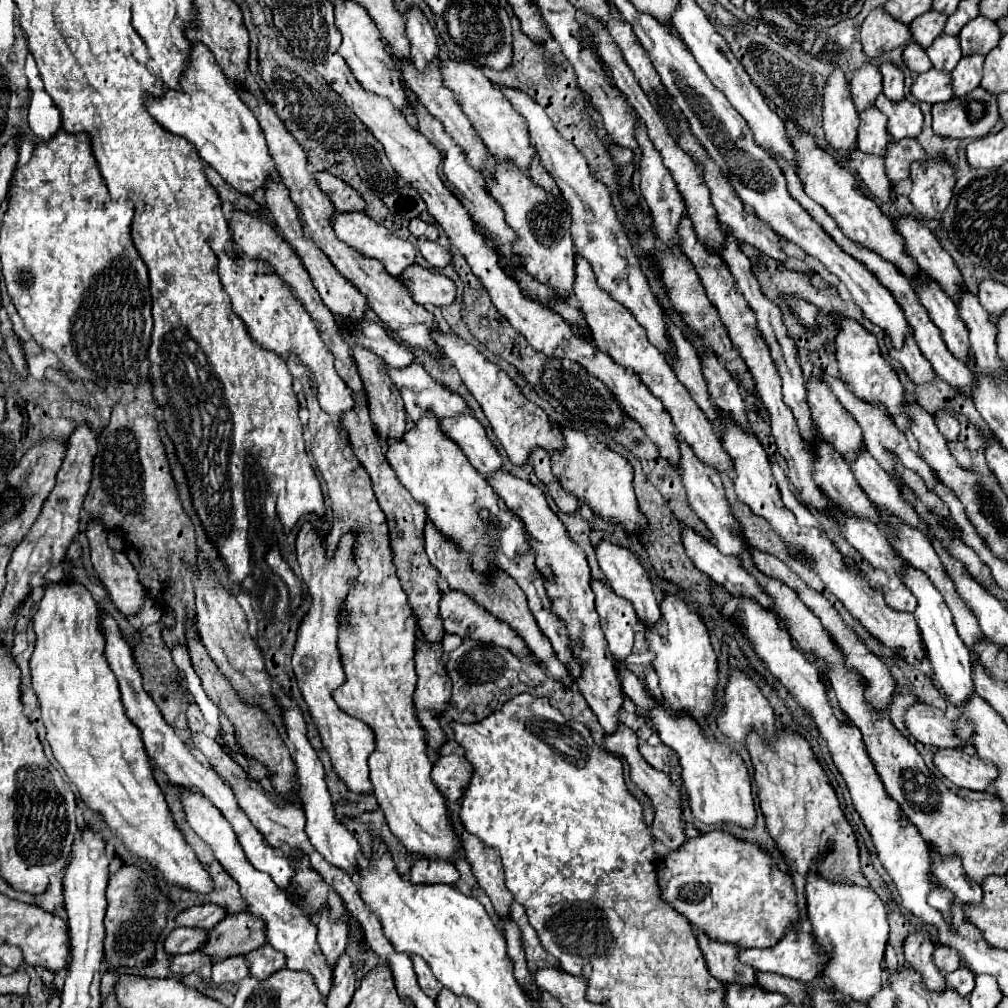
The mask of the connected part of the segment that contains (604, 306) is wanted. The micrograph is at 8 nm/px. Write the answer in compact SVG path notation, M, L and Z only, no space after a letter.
M577 256L577 270L575 272L577 272L577 280L575 280L573 292L575 292L575 298L581 302L581 312L585 314L587 324L591 326L595 346L603 354L611 356L617 364L631 368L641 378L641 382L645 382L645 386L651 390L651 394L661 398L665 410L669 412L669 416L675 424L679 438L685 438L685 442L695 450L695 454L703 462L713 464L719 472L723 472L723 470L729 472L731 470L729 454L725 454L719 438L713 434L713 426L709 426L705 412L693 402L693 398L689 396L685 386L681 386L681 382L673 374L673 368L665 362L663 354L649 342L645 328L633 318L633 314L629 314L629 310L625 306L621 306L609 292L605 292L597 284L597 278L595 278L595 274L589 268L589 262L585 258Z

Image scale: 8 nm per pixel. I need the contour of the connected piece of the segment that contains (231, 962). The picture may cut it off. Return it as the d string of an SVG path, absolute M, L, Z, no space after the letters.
M231 956L231 958L225 958L225 960L213 964L211 980L213 980L213 984L221 986L227 982L239 984L247 976L249 976L249 966L245 962L245 956Z

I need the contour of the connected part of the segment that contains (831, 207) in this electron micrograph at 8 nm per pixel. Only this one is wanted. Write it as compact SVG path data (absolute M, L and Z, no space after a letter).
M785 122L785 134L789 134L789 140L793 142L793 150L797 154L797 176L803 182L807 196L813 198L817 204L821 204L833 216L833 220L847 234L849 240L893 262L905 276L917 274L917 262L905 252L901 236L893 230L893 222L885 214L881 214L879 206L871 198L867 198L861 192L855 176L849 170L845 170L833 154L823 150L817 144L817 138L805 132L799 124L793 124L789 128L789 122Z

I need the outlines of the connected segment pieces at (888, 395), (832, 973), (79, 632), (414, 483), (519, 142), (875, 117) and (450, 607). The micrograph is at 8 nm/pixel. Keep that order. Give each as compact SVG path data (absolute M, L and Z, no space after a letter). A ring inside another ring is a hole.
M841 320L841 328L837 334L837 362L839 362L839 372L841 380L851 384L853 394L869 404L881 404L885 406L887 414L895 422L895 426L901 432L907 432L909 428L909 416L905 412L907 402L905 402L905 390L903 384L899 382L899 376L895 368L881 356L881 350L877 346L877 340L871 332L867 332L861 324L855 320Z
M823 854L815 858L807 874L805 898L807 912L813 924L813 934L817 944L827 948L829 962L825 966L825 978L831 980L833 990L843 996L851 996L859 1004L881 990L883 986L883 952L889 940L887 910L877 892L861 884L843 884L823 878L817 870L817 864L823 860Z
M73 580L45 586L45 596L35 606L33 630L37 634L37 640L29 666L33 676L33 690L41 704L41 718L47 730L47 742L53 750L55 760L77 786L83 802L91 810L103 814L109 828L127 844L133 854L161 870L169 884L185 886L193 892L209 892L213 888L213 880L199 864L191 846L185 844L181 832L175 828L163 792L153 780L153 772L139 730L125 716L115 674L105 658L105 636L101 634L99 618L101 610L99 604L91 598L91 592L83 584L77 584Z
M425 412L417 422L413 422L401 440L389 440L385 456L411 496L417 502L425 504L431 522L463 550L473 552L475 572L485 572L489 568L485 560L485 554L489 552L487 546L493 550L501 548L509 558L513 558L515 554L533 552L525 536L523 522L505 506L505 502L493 492L487 480L477 474L477 470L473 470L463 450L441 430L439 418L433 412ZM481 508L487 508L495 518L499 518L505 528L499 530L491 522L481 520L477 514Z
M441 62L439 66L441 66L445 86L453 90L455 100L463 108L465 116L471 120L473 128L481 136L487 150L491 154L501 156L501 158L511 158L511 160L515 160L515 164L521 170L527 170L527 166L529 166L529 162L535 154L535 148L531 148L525 118L521 118L521 114L517 114L517 110L513 110L513 106L509 106L509 100L501 94L501 90L495 88L485 78L485 74L479 68L475 68L473 64L467 64L467 62Z
M871 106L869 110L859 112L859 126L857 126L857 144L867 154L885 154L885 146L891 140L887 132L885 116Z
M447 588L447 590L441 592L441 618L443 618L443 626L449 634L457 634L461 638L473 638L473 640L479 640L479 642L495 644L495 646L507 648L517 658L529 658L535 664L539 664L531 656L531 650L525 646L525 640L515 630L511 630L499 618L493 618L493 614L489 614L485 608L477 606L477 602L473 602L473 598L469 598L467 594L461 594L461 590L449 590Z

